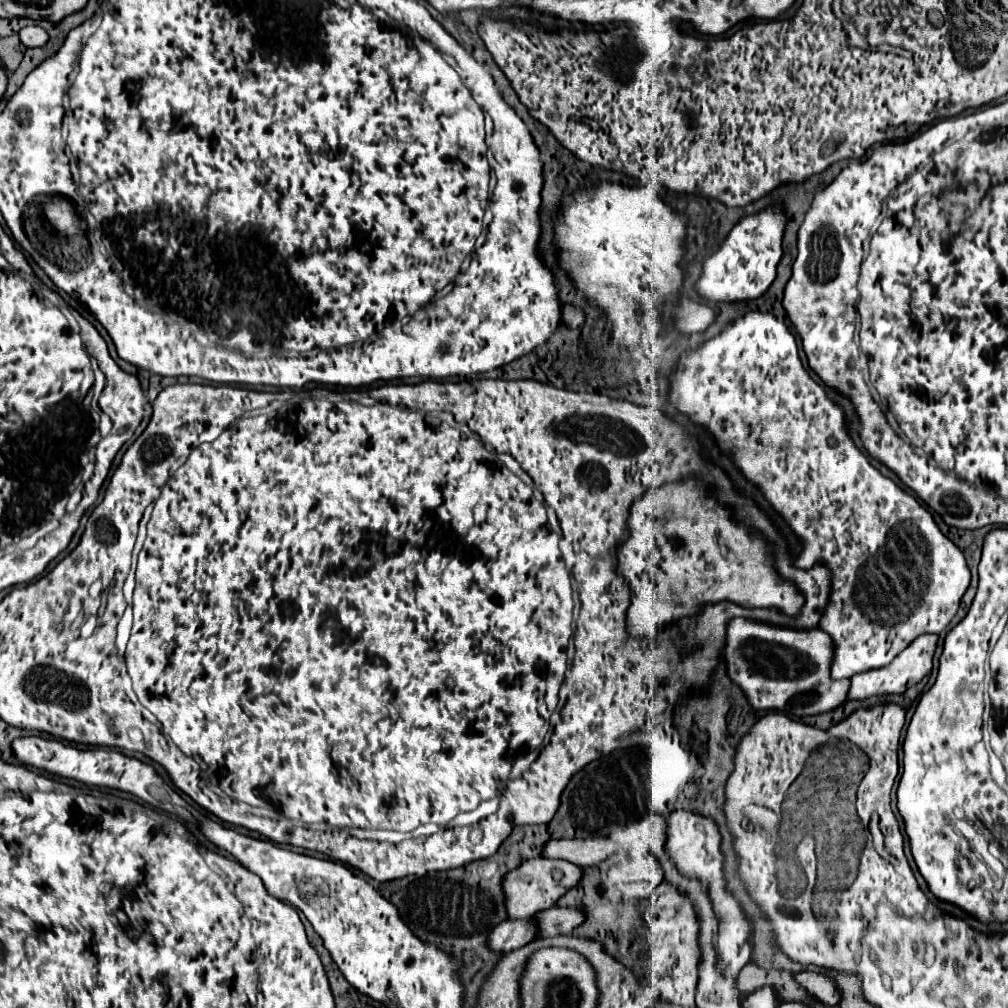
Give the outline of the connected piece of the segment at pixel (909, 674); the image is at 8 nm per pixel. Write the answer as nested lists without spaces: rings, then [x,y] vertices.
[[[923,634],[917,640],[913,640],[891,664],[887,664],[883,670],[867,670],[861,674],[855,674],[851,678],[851,690],[849,690],[849,700],[855,698],[869,698],[869,696],[881,696],[881,694],[903,694],[907,690],[909,680],[913,680],[913,684],[921,682],[933,668],[933,656],[935,656],[935,648],[937,648],[937,640],[939,636],[935,634]]]

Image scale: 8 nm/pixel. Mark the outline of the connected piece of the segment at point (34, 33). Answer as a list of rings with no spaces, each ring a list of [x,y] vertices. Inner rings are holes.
[[[27,26],[19,32],[19,38],[21,38],[23,46],[27,46],[27,48],[41,48],[47,44],[49,34],[39,26]]]

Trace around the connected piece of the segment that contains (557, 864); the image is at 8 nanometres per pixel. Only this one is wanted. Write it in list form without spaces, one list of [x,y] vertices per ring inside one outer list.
[[[533,858],[523,862],[515,872],[507,874],[507,880],[503,882],[503,890],[507,892],[507,912],[509,918],[523,918],[523,916],[535,916],[537,912],[543,912],[571,888],[579,884],[583,878],[583,868],[575,866],[565,860],[551,860],[551,858]]]

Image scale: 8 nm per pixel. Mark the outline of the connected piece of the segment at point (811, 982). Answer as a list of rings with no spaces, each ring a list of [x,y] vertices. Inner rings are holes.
[[[799,972],[795,976],[797,984],[809,990],[817,1000],[821,1000],[827,1006],[835,1006],[841,1000],[841,992],[835,986],[835,980],[821,972]]]

